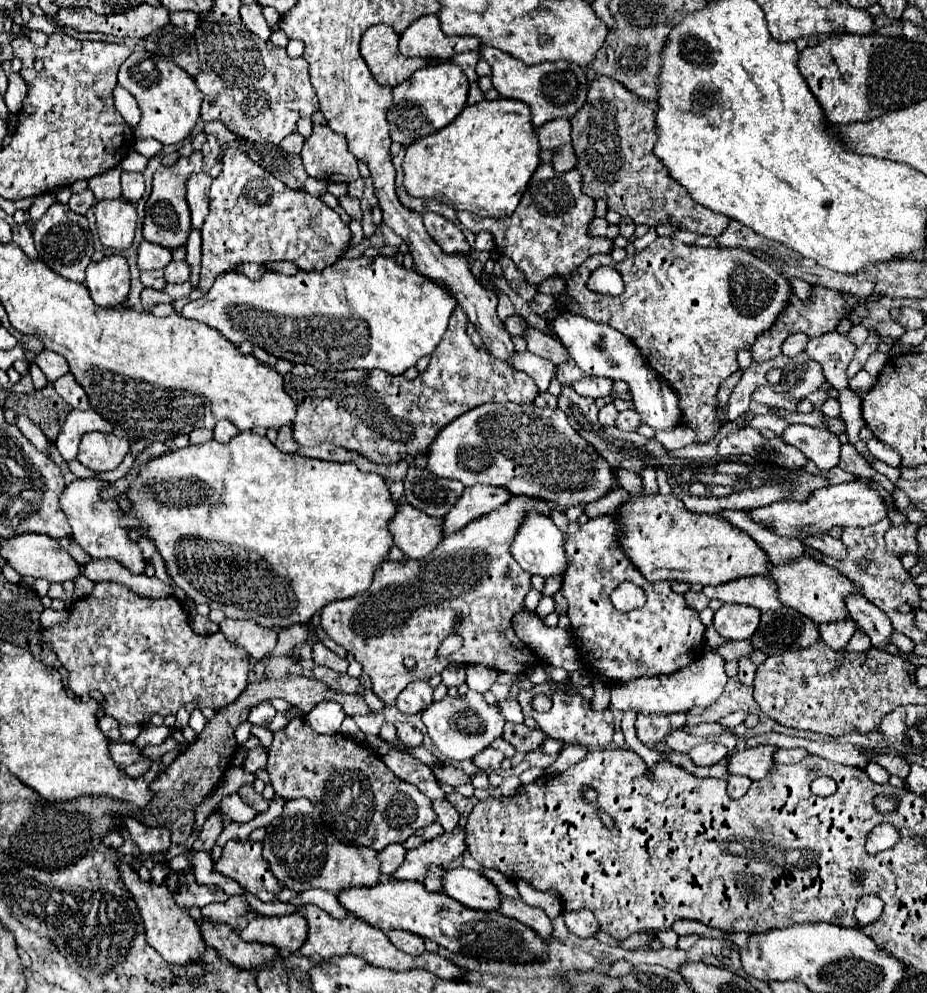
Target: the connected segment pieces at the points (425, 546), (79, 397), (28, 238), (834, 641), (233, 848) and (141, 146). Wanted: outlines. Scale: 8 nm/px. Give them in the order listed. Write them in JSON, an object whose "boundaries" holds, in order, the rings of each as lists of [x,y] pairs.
{"boundaries":[[[[401,503],[397,515],[389,523],[389,531],[393,533],[395,545],[409,559],[427,557],[439,541],[443,541],[443,517],[427,517],[423,511]]],[[[71,373],[59,377],[53,385],[55,385],[55,391],[57,391],[73,409],[89,409],[87,395],[85,395],[83,387],[75,381],[75,377],[73,377]]],[[[15,225],[13,227],[13,243],[19,245],[25,251],[27,257],[39,259],[39,253],[37,253],[37,249],[33,245],[33,233],[31,233],[31,229],[27,225]]],[[[837,621],[837,623],[819,625],[821,641],[835,651],[843,651],[855,631],[857,631],[857,625],[853,621]]],[[[229,841],[221,859],[215,861],[215,871],[235,879],[261,901],[277,901],[283,889],[279,879],[271,875],[267,861],[263,861],[263,845],[259,841]]],[[[143,139],[143,141],[135,143],[135,151],[143,153],[145,157],[155,157],[163,151],[163,145],[159,145],[159,141],[155,141],[155,139],[147,139],[147,141]]]]}

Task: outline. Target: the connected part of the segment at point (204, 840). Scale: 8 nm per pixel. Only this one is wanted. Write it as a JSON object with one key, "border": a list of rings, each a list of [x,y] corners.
{"border":[[[219,809],[217,811],[213,811],[211,815],[209,815],[209,819],[205,821],[205,825],[203,825],[203,829],[201,829],[201,833],[199,833],[199,839],[195,841],[195,845],[191,847],[191,849],[195,849],[195,851],[199,851],[199,849],[209,849],[211,851],[211,847],[215,845],[215,839],[219,837],[219,833],[221,833],[221,829],[223,829],[223,813],[219,813]]]}

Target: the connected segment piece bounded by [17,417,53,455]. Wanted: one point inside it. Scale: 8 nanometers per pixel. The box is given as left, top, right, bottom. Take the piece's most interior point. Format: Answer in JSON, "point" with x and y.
{"point":[32,432]}

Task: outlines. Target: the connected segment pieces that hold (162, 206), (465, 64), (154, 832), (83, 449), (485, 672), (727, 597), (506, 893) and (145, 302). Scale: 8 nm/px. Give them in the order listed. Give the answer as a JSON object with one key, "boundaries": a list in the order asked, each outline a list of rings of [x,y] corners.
{"boundaries":[[[[193,151],[189,157],[177,159],[173,167],[159,167],[153,175],[153,191],[145,205],[145,221],[143,221],[143,237],[155,245],[177,249],[185,245],[191,231],[191,213],[185,199],[185,185],[189,175],[203,171],[203,151]]],[[[477,51],[463,53],[463,55],[459,55],[459,57],[453,57],[453,59],[451,59],[451,63],[459,65],[459,67],[463,69],[463,73],[467,75],[467,79],[469,79],[471,83],[473,83],[473,81],[477,81],[477,75],[475,75],[475,65],[477,65],[477,61],[479,61],[479,53],[477,53]]],[[[123,819],[131,839],[135,841],[135,845],[141,849],[141,853],[167,853],[171,847],[171,839],[169,839],[169,829],[149,829],[143,823],[139,823],[137,819]]],[[[87,433],[79,445],[79,461],[95,473],[113,471],[129,453],[129,441],[113,433]]],[[[468,665],[467,666],[467,687],[471,691],[477,691],[477,693],[485,693],[491,689],[491,685],[495,683],[498,672],[493,669],[485,669],[480,665]]],[[[741,577],[717,587],[703,587],[703,593],[709,599],[721,599],[723,603],[743,603],[761,613],[775,613],[783,607],[777,589],[779,587],[769,577]]],[[[483,869],[483,875],[489,877],[489,879],[497,885],[497,889],[499,889],[499,893],[501,893],[503,897],[519,897],[517,887],[515,887],[515,883],[513,883],[509,877],[503,877],[503,875],[501,875],[499,871],[495,871],[495,869]]],[[[143,289],[141,291],[143,311],[151,311],[151,307],[157,303],[173,303],[173,299],[165,291],[155,291],[155,289]]]]}

